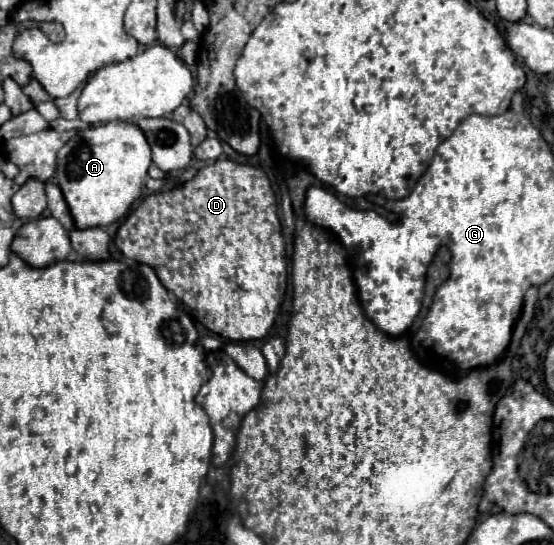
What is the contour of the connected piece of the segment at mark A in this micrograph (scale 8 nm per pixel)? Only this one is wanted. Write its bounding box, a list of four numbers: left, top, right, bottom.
[57,122,151,228]

